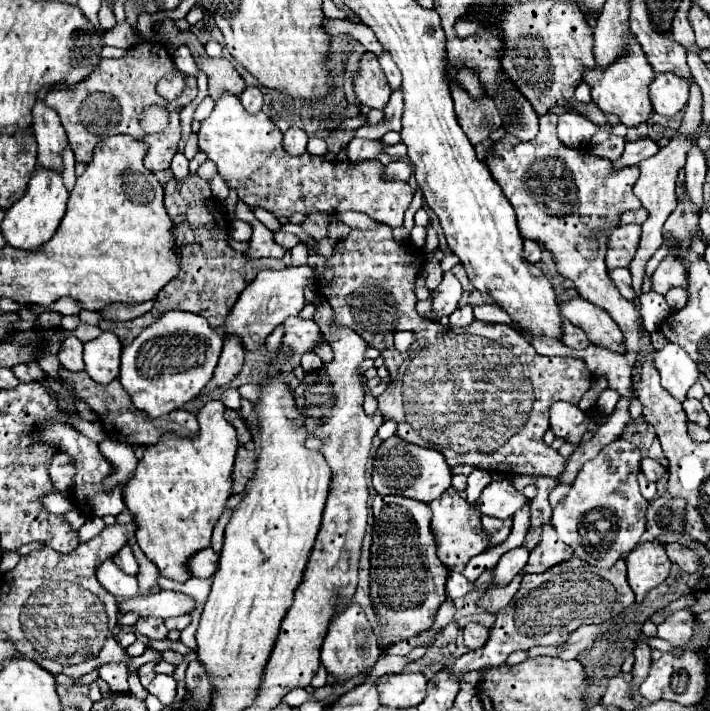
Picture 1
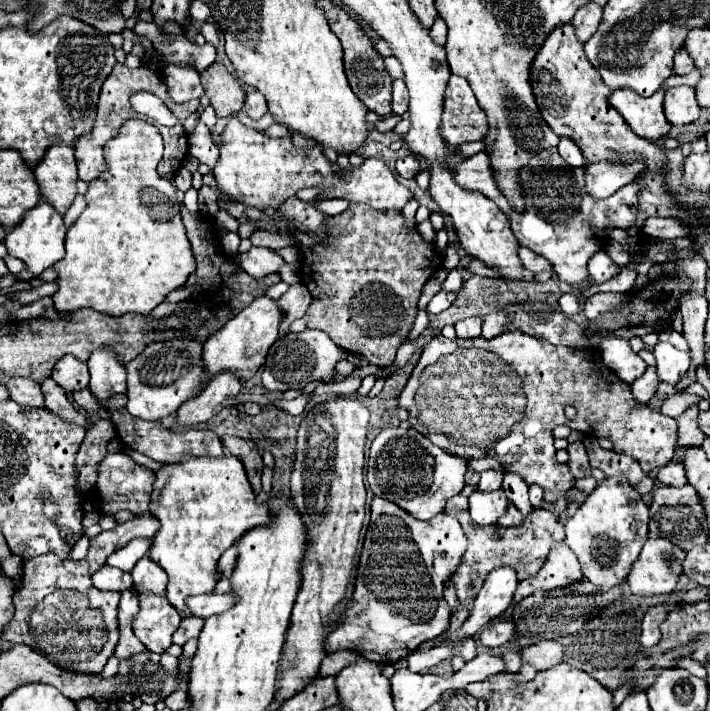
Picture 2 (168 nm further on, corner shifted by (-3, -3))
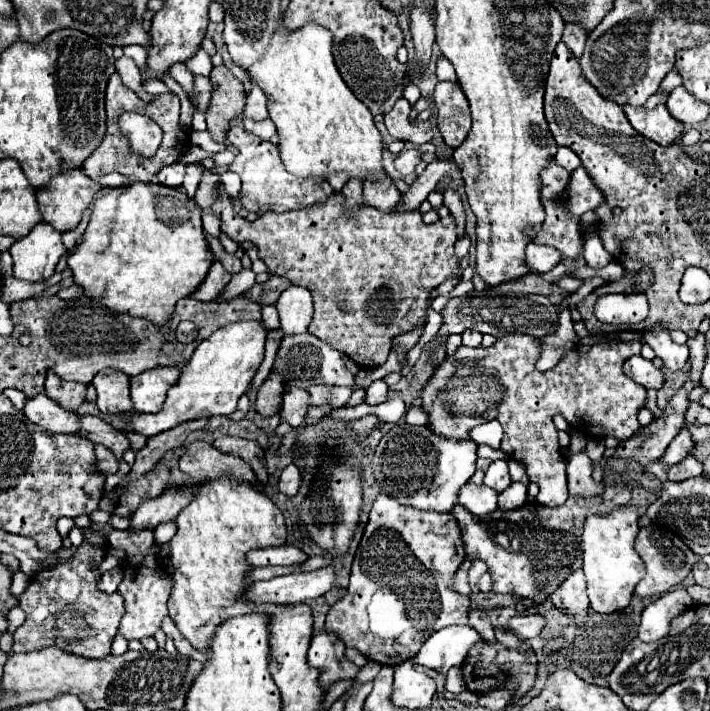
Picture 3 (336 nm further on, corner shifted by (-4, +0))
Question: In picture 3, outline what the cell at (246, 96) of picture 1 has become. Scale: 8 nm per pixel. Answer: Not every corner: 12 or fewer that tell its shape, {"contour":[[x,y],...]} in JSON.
{"contour":[[256,86],[248,94],[244,116],[268,118],[266,96]]}

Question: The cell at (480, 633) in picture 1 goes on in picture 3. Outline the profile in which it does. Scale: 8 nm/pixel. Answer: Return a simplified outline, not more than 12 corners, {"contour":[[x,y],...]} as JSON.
{"contour":[[514,616],[508,622],[520,640],[536,638],[546,620],[534,616]]}

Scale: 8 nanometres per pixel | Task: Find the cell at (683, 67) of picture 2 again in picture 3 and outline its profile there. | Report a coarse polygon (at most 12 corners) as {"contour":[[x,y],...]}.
{"contour":[[676,70],[666,74],[658,92],[670,94],[682,84],[682,78]]}

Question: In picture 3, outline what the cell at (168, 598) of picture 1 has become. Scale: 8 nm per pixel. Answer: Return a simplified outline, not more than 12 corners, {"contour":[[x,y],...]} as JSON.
{"contour":[[332,566],[250,584],[258,604],[298,604],[334,586]]}

